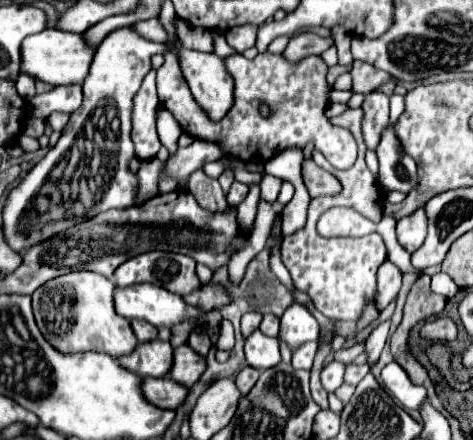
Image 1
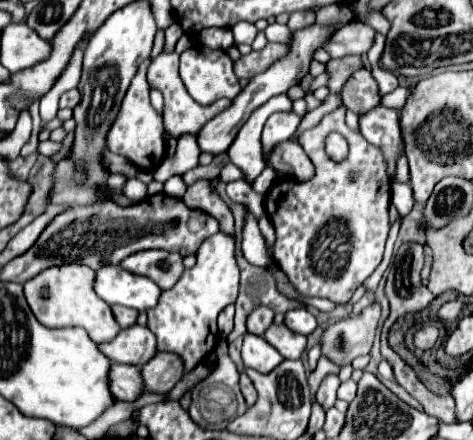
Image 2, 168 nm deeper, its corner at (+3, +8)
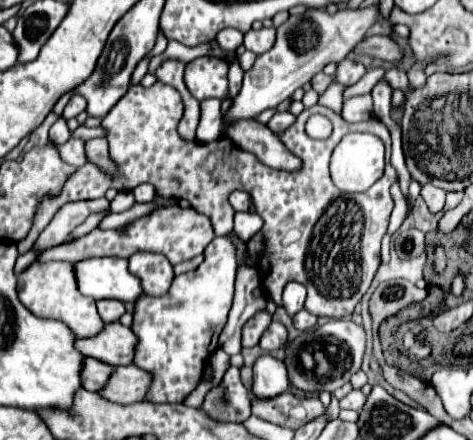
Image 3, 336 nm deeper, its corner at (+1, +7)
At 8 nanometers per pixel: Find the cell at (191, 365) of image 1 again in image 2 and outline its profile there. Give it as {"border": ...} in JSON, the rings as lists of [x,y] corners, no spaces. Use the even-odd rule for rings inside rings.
{"border":[[[159,352],[141,368],[141,372],[147,392],[165,394],[185,376],[185,364],[171,352]]]}

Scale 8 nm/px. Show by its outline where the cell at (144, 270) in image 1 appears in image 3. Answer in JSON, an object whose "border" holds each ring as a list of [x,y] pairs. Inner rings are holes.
{"border":[[[135,253],[129,259],[129,273],[139,277],[145,295],[163,295],[173,283],[173,265],[159,253]]]}

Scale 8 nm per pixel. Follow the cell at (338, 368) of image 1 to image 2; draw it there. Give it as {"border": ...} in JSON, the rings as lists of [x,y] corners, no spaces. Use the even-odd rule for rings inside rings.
{"border":[[[327,374],[325,380],[319,384],[319,390],[317,390],[317,400],[323,404],[323,408],[331,408],[335,404],[335,392],[337,392],[337,386],[341,384],[339,376],[337,374]]]}

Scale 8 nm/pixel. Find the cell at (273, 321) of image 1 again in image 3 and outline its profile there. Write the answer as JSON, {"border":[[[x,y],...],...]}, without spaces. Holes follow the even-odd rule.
{"border":[[[267,311],[257,313],[255,317],[251,317],[241,331],[241,345],[243,347],[255,347],[263,335],[263,331],[269,327],[271,323],[271,315]]]}

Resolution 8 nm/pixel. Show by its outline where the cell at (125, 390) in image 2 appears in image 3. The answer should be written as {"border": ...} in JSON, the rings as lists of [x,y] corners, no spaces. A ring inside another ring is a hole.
{"border":[[[83,357],[83,389],[87,391],[103,389],[111,373],[113,373],[111,365],[105,365],[103,361],[93,357]]]}

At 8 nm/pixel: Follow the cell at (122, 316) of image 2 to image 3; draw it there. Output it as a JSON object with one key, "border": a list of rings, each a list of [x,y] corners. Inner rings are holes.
{"border":[[[97,301],[97,309],[103,323],[119,321],[119,317],[125,313],[125,307],[121,301]]]}

